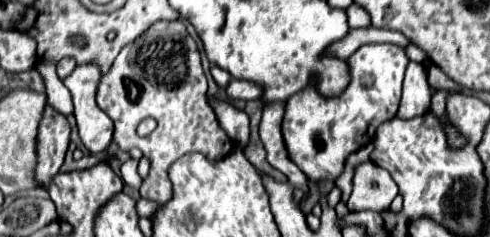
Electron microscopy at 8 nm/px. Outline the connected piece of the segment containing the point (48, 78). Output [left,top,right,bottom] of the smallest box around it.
[36,61,70,115]

